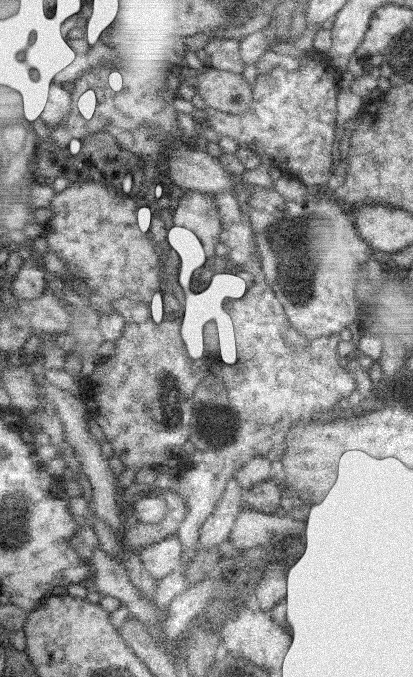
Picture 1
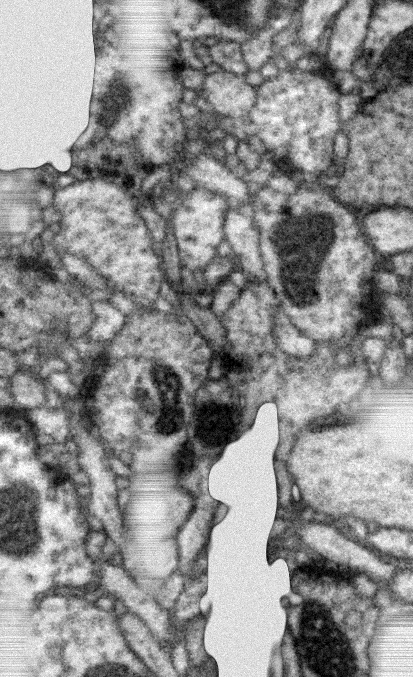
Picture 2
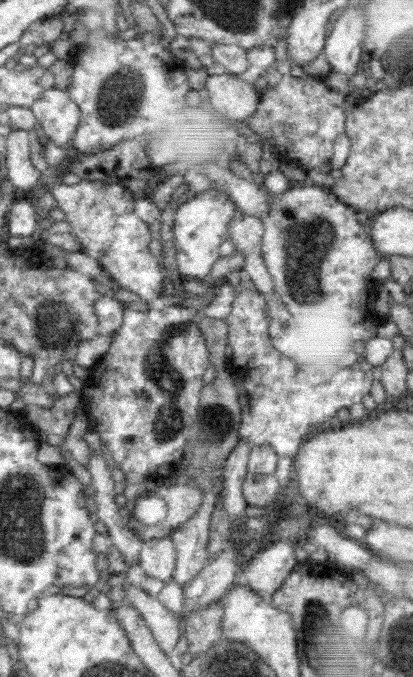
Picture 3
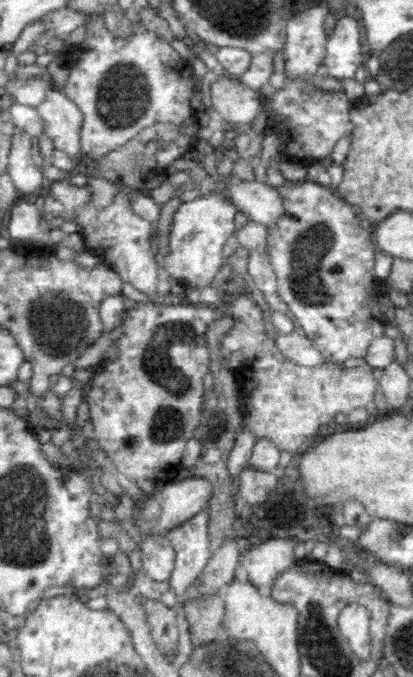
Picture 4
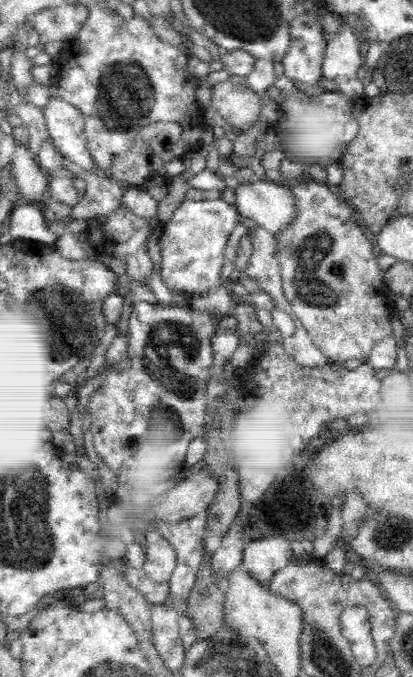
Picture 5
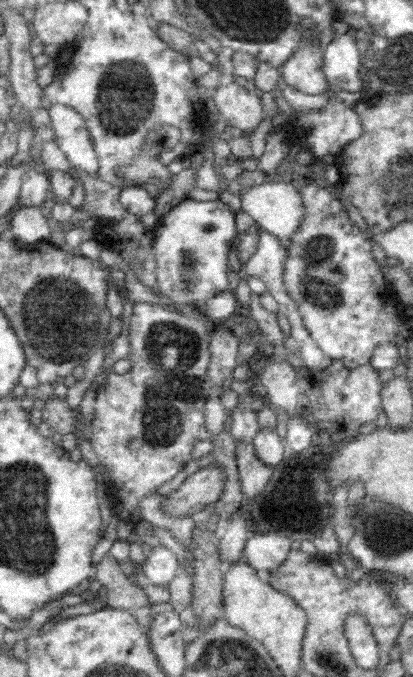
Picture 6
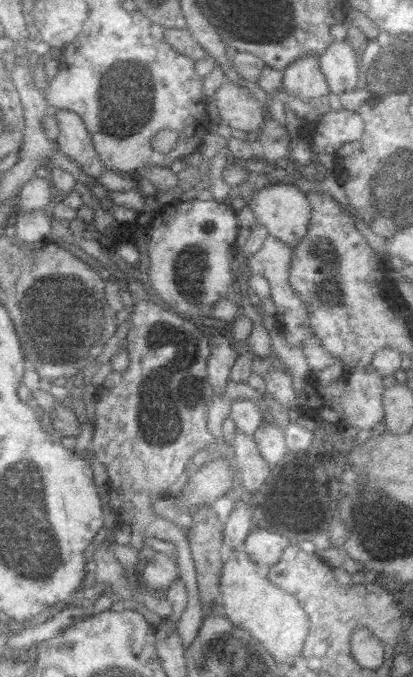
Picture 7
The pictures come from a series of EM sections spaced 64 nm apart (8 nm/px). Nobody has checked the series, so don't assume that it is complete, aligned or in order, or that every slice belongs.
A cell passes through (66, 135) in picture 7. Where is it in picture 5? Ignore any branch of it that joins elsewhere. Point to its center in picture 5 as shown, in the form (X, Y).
(67, 127)

